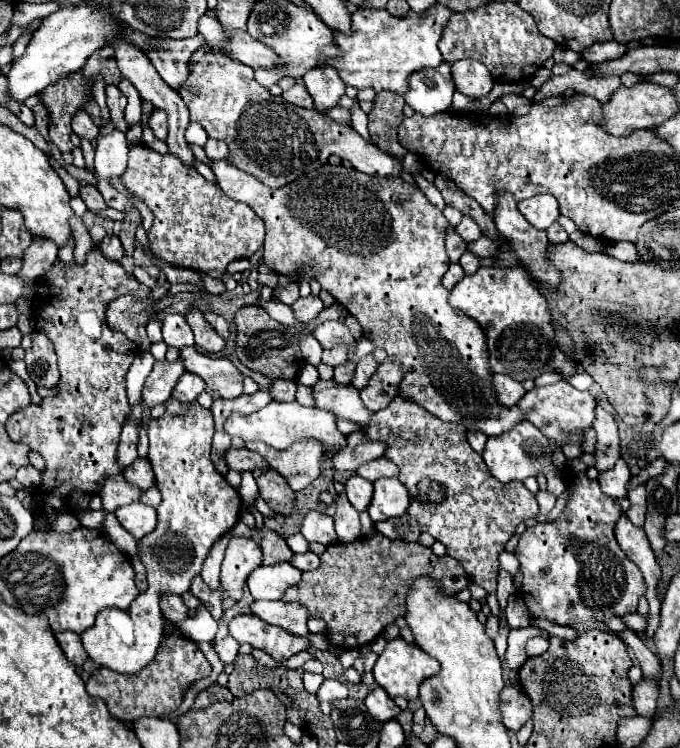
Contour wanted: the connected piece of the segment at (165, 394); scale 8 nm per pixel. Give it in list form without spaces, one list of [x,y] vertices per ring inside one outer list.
[[[157,361],[153,365],[153,371],[149,373],[145,385],[143,385],[143,393],[141,393],[141,405],[143,405],[143,421],[147,421],[151,415],[151,409],[155,405],[165,403],[171,397],[171,391],[175,387],[175,383],[179,381],[179,377],[185,373],[183,369],[183,361]]]

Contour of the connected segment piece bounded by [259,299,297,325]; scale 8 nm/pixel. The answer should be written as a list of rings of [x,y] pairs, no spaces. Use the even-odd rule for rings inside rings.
[[[259,299],[259,305],[269,313],[271,319],[275,319],[275,321],[279,321],[283,325],[295,325],[297,323],[291,307],[283,305],[279,301],[263,301],[263,299]]]

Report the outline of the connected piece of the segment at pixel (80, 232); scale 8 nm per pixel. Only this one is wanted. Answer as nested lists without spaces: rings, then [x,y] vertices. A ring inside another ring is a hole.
[[[79,215],[71,217],[71,229],[73,229],[73,235],[75,235],[75,261],[83,263],[85,257],[87,257],[87,253],[93,247],[93,241],[91,241],[91,237],[87,233],[87,227],[83,225],[83,221],[81,221]]]

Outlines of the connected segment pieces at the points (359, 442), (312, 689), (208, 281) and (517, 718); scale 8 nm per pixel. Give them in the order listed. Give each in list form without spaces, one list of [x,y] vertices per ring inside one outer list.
[[[361,431],[347,437],[347,447],[333,455],[333,465],[339,471],[357,471],[363,463],[383,457],[385,445],[381,441],[369,441]]]
[[[305,673],[303,677],[303,685],[307,693],[317,693],[319,685],[323,683],[323,675],[315,675],[315,673]]]
[[[201,273],[201,277],[203,277],[203,283],[205,283],[205,291],[209,295],[221,295],[225,291],[225,285],[223,285],[221,279],[213,279],[213,277],[205,275],[205,273]]]
[[[507,685],[501,695],[501,717],[507,729],[519,731],[531,717],[531,701],[519,685]]]

